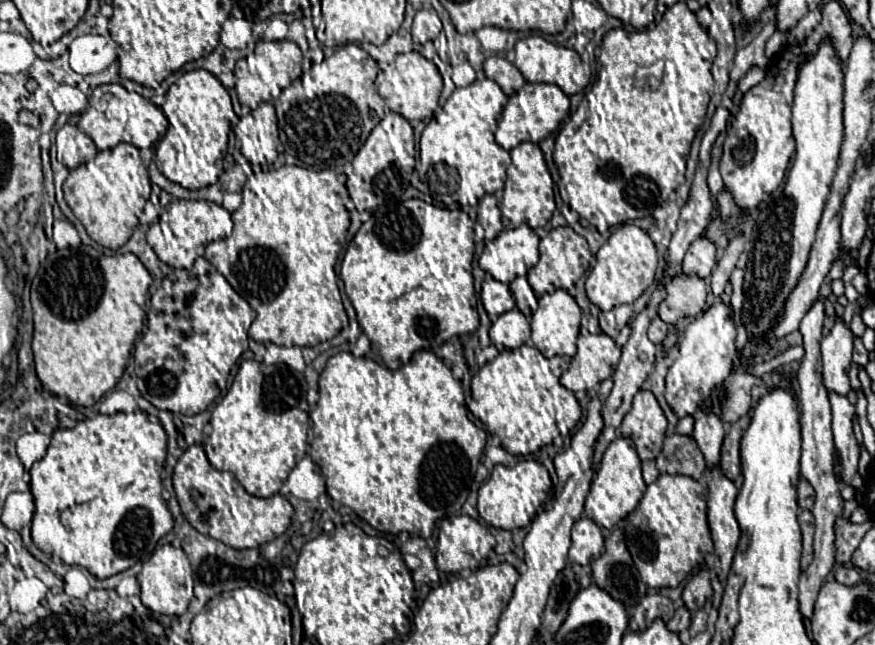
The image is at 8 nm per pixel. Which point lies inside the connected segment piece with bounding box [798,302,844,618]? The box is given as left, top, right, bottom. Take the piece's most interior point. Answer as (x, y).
(817, 461)

